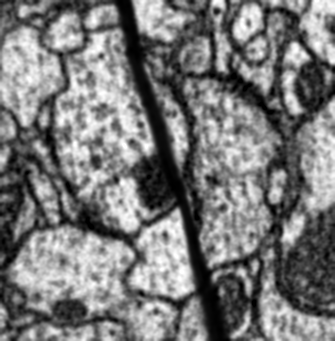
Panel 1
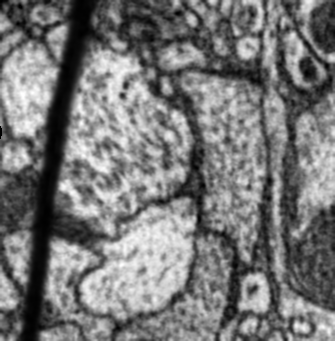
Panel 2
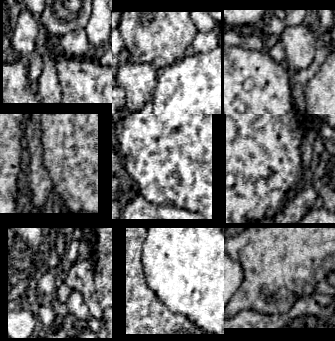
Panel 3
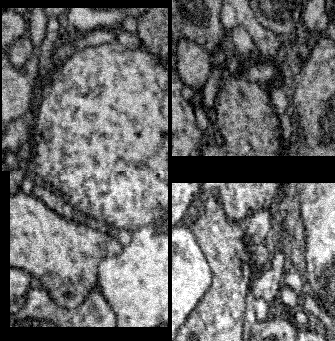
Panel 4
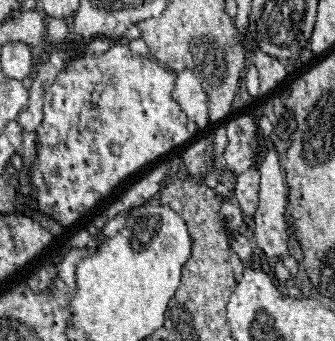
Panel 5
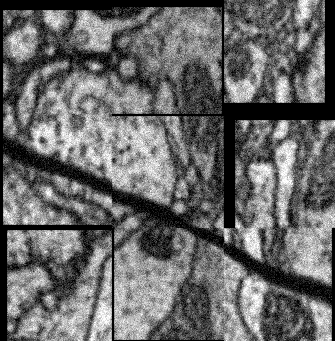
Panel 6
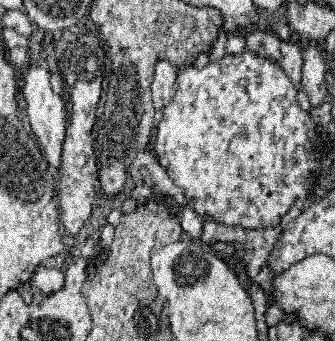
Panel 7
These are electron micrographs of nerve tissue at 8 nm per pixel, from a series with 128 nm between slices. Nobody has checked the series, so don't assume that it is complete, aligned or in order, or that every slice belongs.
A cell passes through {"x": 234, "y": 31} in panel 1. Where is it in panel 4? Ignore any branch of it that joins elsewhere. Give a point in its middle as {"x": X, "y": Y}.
{"x": 279, "y": 15}

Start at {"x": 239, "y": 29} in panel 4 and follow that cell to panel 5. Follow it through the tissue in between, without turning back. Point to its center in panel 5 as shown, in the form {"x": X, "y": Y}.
{"x": 252, "y": 78}

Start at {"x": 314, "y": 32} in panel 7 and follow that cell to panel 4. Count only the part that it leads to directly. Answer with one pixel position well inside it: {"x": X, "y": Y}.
{"x": 7, "y": 26}

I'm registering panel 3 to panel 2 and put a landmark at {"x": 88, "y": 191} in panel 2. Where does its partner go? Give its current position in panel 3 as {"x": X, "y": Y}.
{"x": 233, "y": 187}

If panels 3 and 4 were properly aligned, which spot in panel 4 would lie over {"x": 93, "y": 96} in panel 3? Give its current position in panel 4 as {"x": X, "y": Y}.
{"x": 247, "y": 92}

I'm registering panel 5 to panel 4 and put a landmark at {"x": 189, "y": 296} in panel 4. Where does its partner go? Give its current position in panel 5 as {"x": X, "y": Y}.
{"x": 178, "y": 274}

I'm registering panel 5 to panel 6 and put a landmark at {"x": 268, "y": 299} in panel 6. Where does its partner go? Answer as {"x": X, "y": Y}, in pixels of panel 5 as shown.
{"x": 258, "y": 311}

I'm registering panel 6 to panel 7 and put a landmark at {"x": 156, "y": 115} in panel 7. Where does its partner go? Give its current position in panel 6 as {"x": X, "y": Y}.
{"x": 171, "y": 140}

